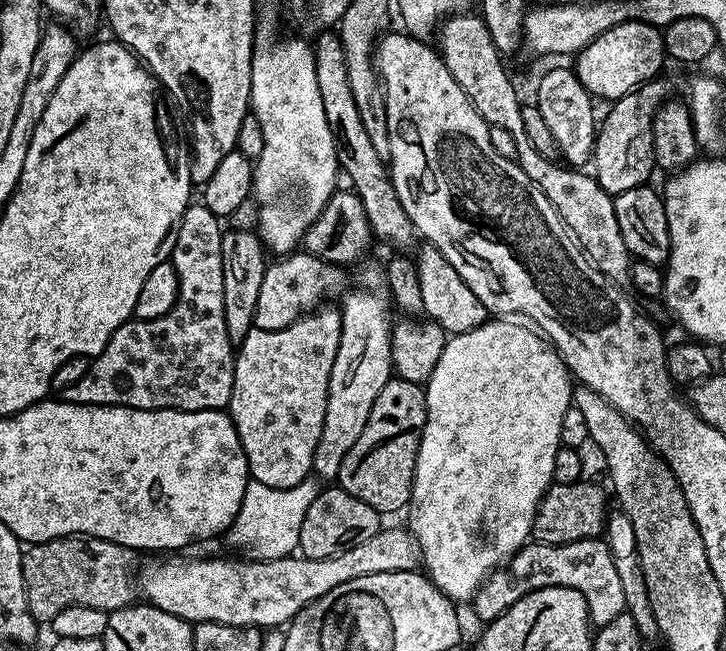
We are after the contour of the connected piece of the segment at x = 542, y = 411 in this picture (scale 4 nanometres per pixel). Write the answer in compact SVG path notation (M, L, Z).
M489 318L486 323L474 330L447 337L442 358L438 358L438 366L434 366L424 388L424 397L428 421L424 427L424 433L420 435L420 449L412 483L412 498L406 512L408 515L406 528L416 539L416 545L420 547L422 568L432 585L453 602L461 602L460 600L468 602L476 595L480 585L488 579L491 572L507 565L512 555L529 543L534 514L538 510L540 499L543 498L544 491L554 482L552 479L554 458L562 446L560 442L562 414L566 414L566 410L574 404L574 377L565 366L564 359L535 327L524 322L517 322L512 318Z

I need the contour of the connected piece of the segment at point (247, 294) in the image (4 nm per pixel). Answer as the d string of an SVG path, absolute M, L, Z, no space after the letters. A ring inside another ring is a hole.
M225 231L222 238L222 310L226 314L226 334L236 346L244 341L256 322L254 310L258 310L258 293L262 290L262 278L269 266L264 255L264 243L255 231Z

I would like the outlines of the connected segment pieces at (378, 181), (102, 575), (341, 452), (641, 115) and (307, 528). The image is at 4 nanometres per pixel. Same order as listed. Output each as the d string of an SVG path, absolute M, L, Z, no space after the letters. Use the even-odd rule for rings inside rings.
M332 30L320 33L315 37L312 53L318 74L318 91L322 94L322 106L326 110L326 122L330 122L330 134L334 134L334 154L339 171L350 177L352 191L362 202L362 210L366 210L373 237L377 241L385 240L397 253L407 253L407 248L411 246L412 239L417 239L418 233L394 190L385 157L374 150L362 127L362 118L358 115L358 106L354 103L350 82L346 78L346 50L339 35Z
M63 536L25 547L23 554L22 574L28 609L37 622L50 622L54 614L75 604L94 606L109 613L133 603L133 553L120 544L93 536Z
M378 267L368 268L364 272L364 284L368 288L356 288L345 291L342 296L340 308L340 345L338 354L334 354L334 370L330 370L330 386L326 398L326 422L322 422L322 438L318 438L318 450L314 450L314 462L312 472L321 481L332 482L339 477L340 467L350 454L350 446L358 442L362 430L366 430L366 418L370 418L370 410L374 410L374 398L386 386L388 380L393 379L394 369L392 366L392 324L388 320L388 308L390 300L383 291L379 292L376 287L382 284L382 272Z
M653 78L646 84L611 101L608 113L603 113L596 129L596 145L592 147L591 171L596 180L615 198L626 190L645 187L654 173L656 155L652 149L652 119L656 109L669 95L664 78Z
M325 487L318 492L309 510L306 511L306 518L302 521L299 555L306 558L334 558L334 554L342 554L342 550L380 531L382 527L380 520L382 520L381 513L366 502L354 498L354 494L350 494L345 488Z

